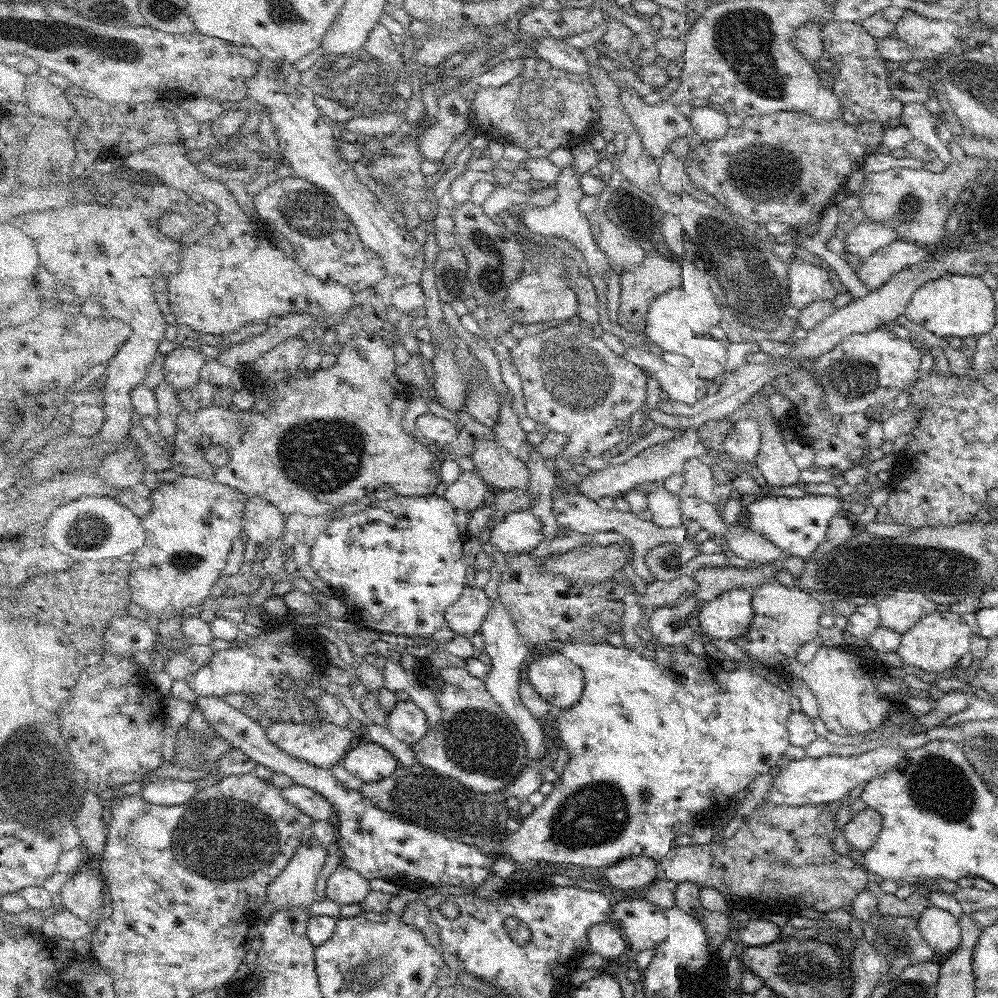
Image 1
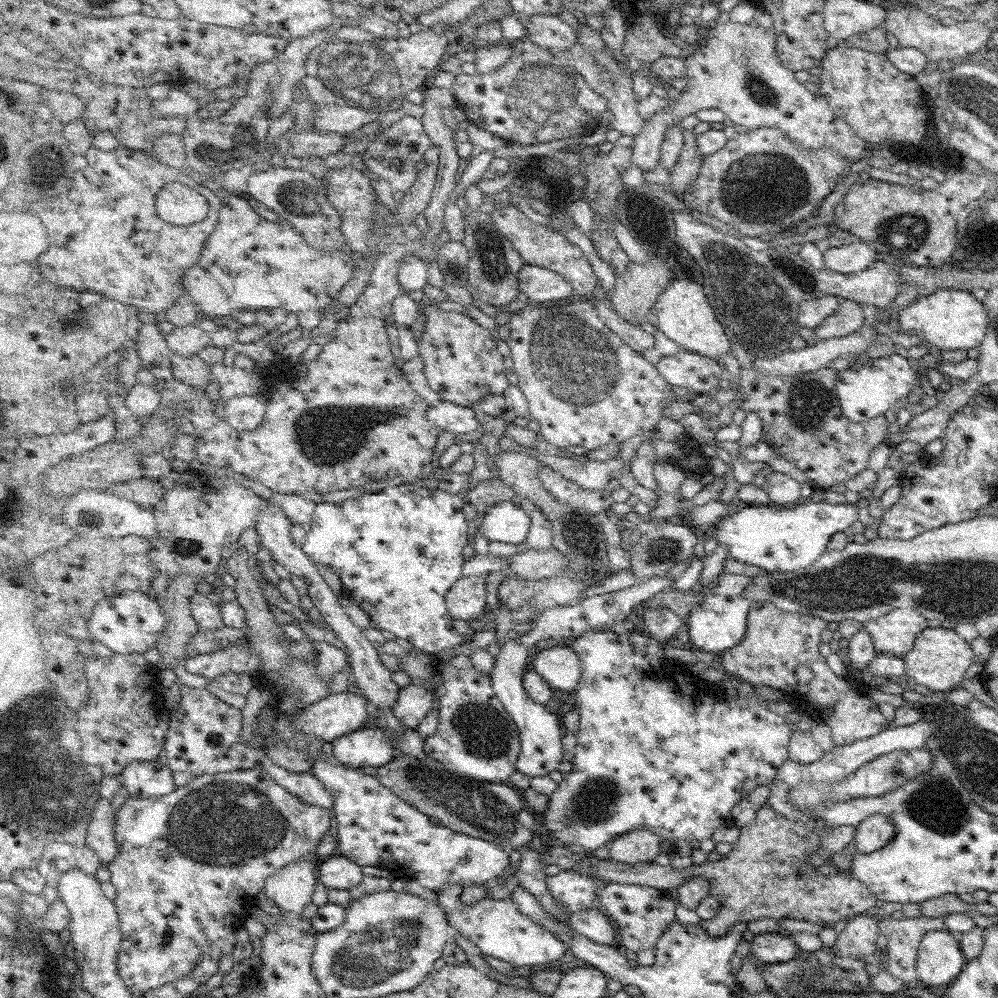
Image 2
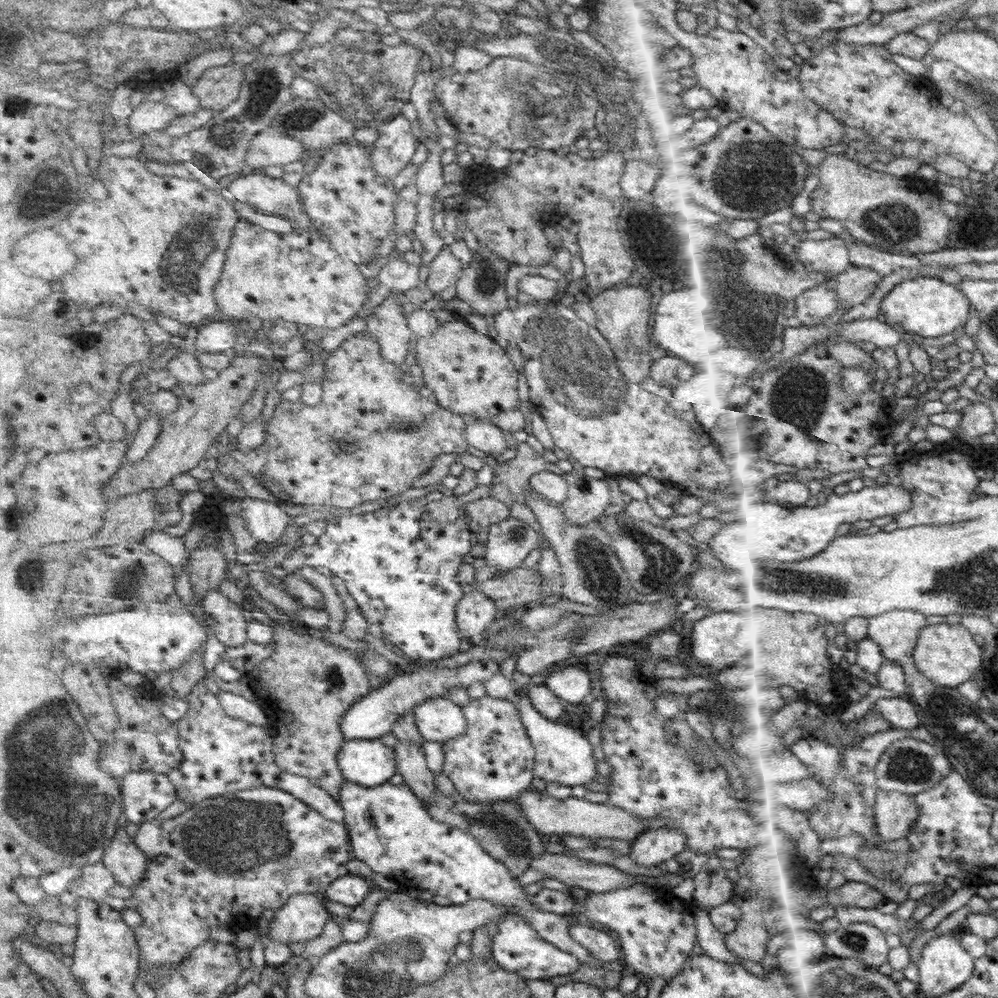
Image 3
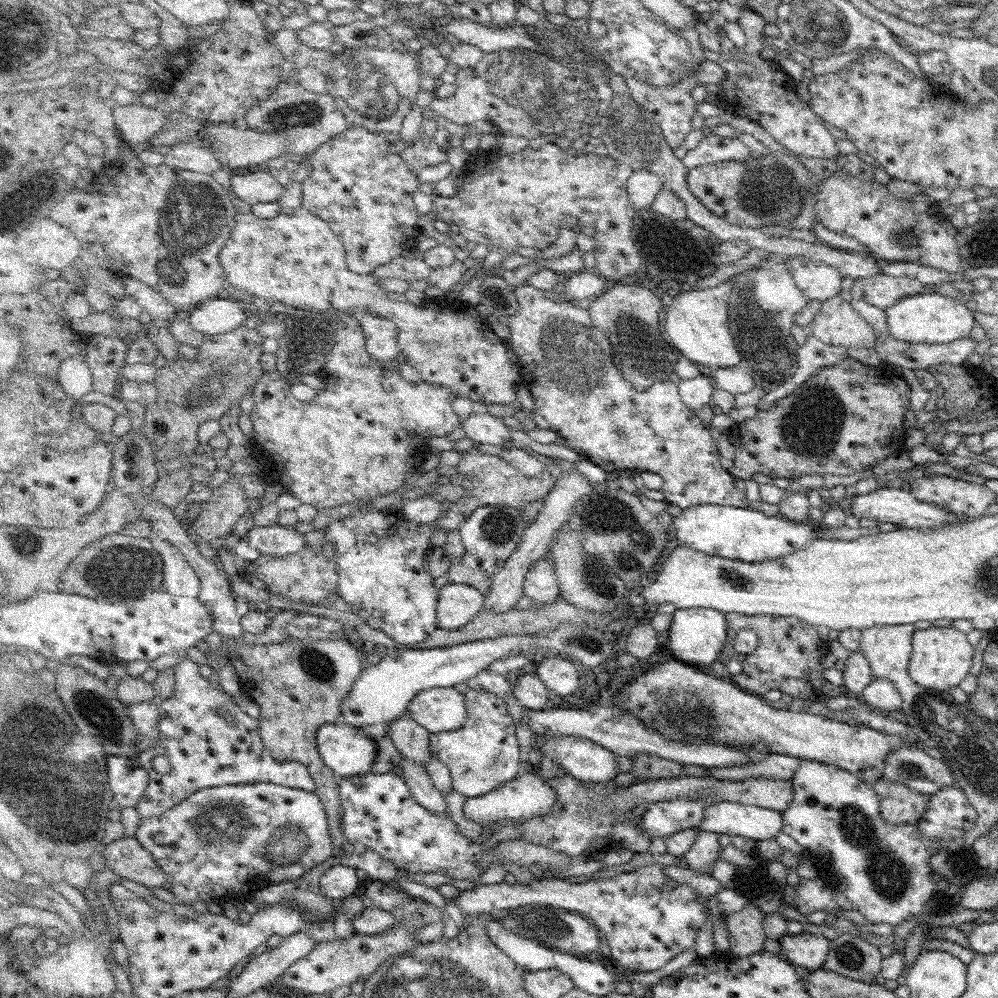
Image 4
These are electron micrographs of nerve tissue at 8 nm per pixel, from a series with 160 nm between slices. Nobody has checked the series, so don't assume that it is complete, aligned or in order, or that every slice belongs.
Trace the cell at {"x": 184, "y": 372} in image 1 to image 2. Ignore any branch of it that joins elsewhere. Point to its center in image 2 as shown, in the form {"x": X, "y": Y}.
{"x": 189, "y": 341}

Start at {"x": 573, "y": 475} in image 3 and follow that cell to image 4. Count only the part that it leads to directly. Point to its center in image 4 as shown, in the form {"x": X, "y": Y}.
{"x": 510, "y": 586}

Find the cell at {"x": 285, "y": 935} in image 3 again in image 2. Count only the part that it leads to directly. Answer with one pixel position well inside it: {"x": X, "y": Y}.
{"x": 293, "y": 889}

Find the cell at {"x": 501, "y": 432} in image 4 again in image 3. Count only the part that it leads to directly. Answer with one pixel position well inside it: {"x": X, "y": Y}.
{"x": 487, "y": 436}

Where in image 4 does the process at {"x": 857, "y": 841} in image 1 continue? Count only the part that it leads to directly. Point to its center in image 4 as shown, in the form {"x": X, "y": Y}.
{"x": 900, "y": 805}

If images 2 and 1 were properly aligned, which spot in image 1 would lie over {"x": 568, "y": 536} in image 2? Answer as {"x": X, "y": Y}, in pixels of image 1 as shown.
{"x": 568, "y": 550}

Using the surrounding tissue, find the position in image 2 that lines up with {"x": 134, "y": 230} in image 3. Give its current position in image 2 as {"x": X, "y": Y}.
{"x": 123, "y": 217}

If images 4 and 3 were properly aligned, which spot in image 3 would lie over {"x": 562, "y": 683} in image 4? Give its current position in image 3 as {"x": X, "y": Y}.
{"x": 573, "y": 696}

